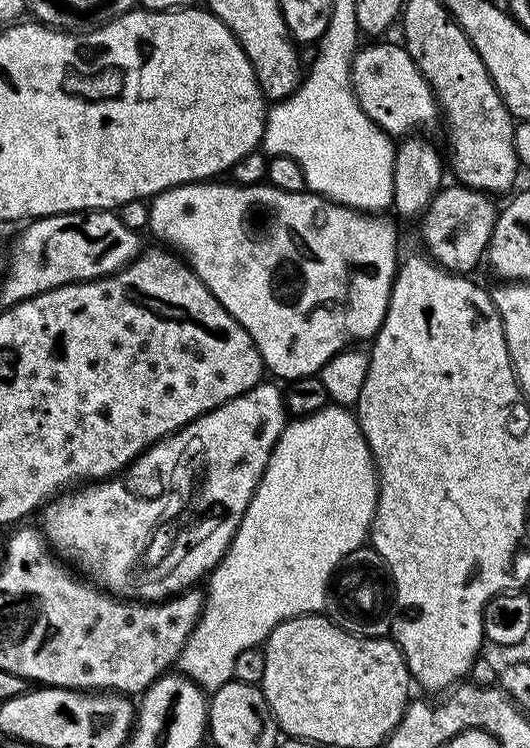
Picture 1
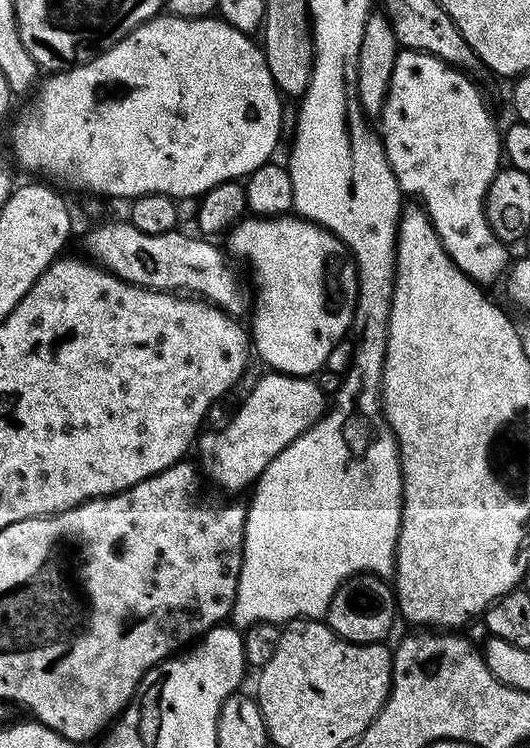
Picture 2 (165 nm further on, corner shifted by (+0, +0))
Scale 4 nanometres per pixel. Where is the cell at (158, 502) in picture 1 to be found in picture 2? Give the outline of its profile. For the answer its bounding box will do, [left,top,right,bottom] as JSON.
[208,371,326,492]

